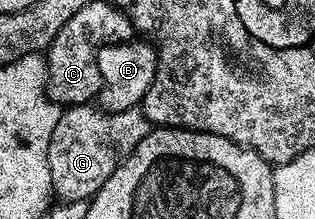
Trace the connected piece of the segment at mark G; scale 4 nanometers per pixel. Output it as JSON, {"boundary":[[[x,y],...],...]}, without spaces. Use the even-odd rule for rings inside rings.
{"boundary":[[[92,103],[65,108],[58,119],[58,127],[54,127],[54,135],[50,135],[48,148],[53,194],[61,202],[87,202],[149,131],[150,122],[139,108],[117,113],[108,113]]]}

